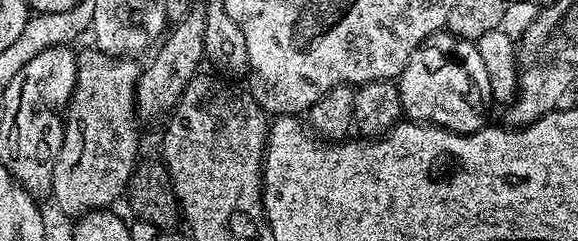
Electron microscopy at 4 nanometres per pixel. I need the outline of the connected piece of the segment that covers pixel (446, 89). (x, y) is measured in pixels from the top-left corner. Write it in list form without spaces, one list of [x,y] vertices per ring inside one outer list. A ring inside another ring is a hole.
[[[448,32],[430,36],[407,60],[397,87],[401,93],[401,109],[406,119],[442,126],[456,134],[481,130],[490,121],[489,106],[493,102],[491,80],[476,42],[469,42]]]

